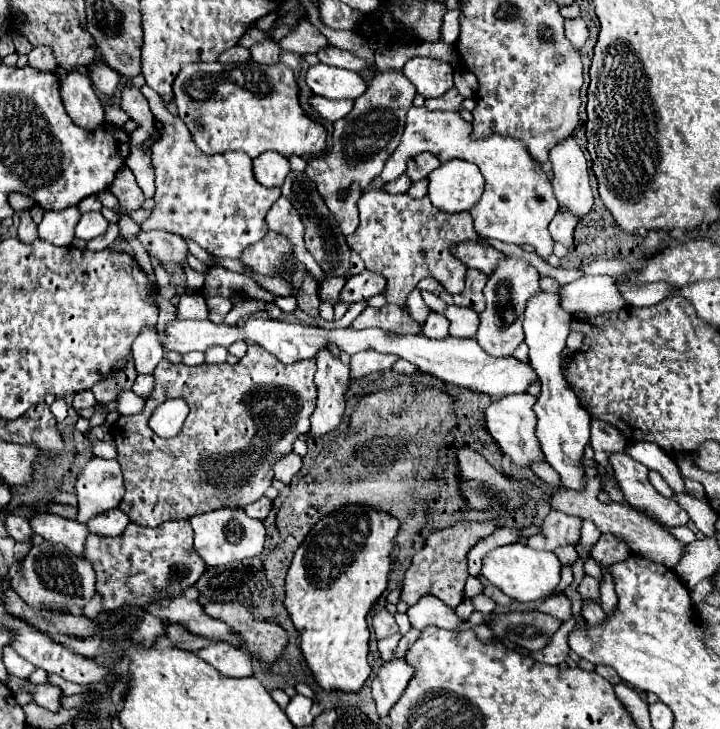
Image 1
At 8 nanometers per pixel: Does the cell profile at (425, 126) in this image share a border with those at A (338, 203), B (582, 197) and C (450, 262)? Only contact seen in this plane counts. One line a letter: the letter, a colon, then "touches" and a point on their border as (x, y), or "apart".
A: touches (399, 142)
B: touches (553, 192)
C: touches (474, 227)

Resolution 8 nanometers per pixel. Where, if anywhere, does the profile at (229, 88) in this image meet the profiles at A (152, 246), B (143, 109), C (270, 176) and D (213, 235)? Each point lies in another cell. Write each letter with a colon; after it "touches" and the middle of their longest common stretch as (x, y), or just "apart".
A: apart
B: apart
C: touches (272, 151)
D: touches (203, 151)

